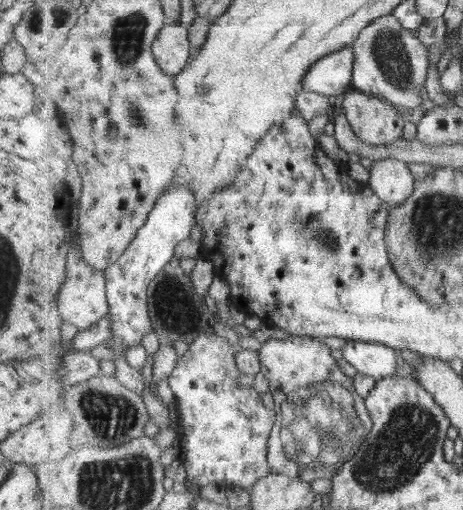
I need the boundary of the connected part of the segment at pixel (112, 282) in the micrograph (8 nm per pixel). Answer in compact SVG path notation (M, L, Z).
M173 188L167 191L156 201L150 218L139 230L119 261L105 271L107 299L111 313L109 317L112 319L114 329L113 336L122 337L128 348L140 345L143 337L153 330L148 310L148 290L155 277L176 258L177 246L189 239L193 226L196 224L195 204L196 197L189 189Z

